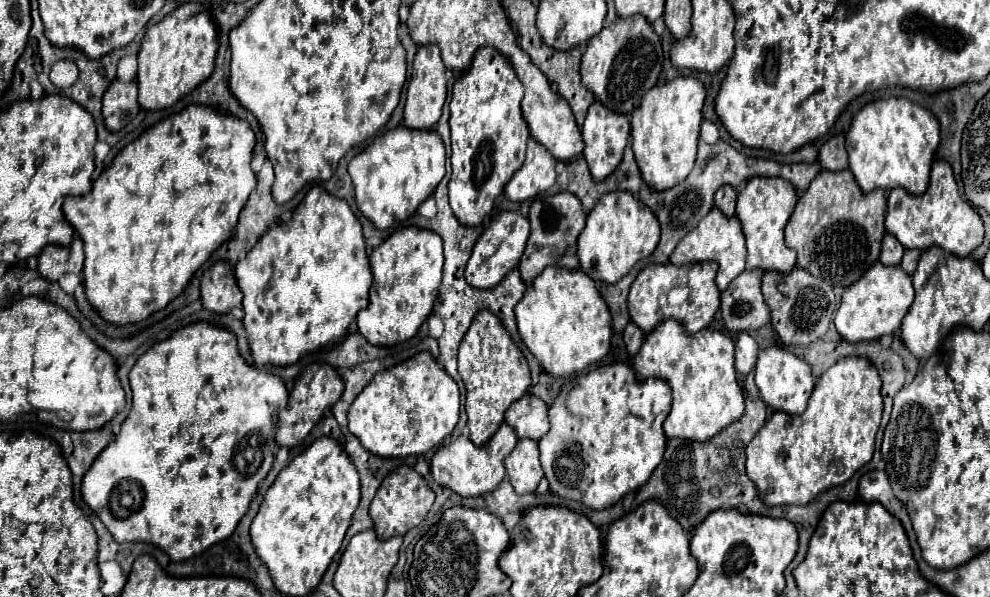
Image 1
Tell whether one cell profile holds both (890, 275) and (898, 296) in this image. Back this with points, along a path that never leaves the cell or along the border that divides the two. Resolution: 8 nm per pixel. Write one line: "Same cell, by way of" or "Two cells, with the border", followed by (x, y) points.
Same cell, by way of (895, 285)

